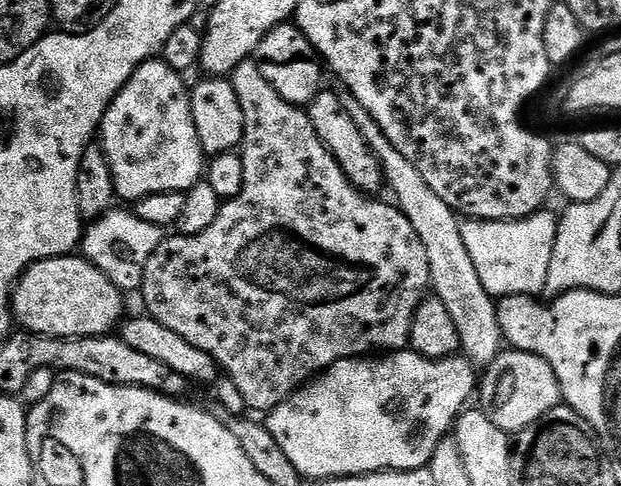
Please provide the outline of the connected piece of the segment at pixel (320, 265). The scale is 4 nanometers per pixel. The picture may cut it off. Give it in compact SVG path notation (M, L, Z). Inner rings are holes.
M254 58L246 59L237 65L230 76L233 90L237 92L237 101L241 101L241 113L245 113L245 133L241 154L245 165L245 185L237 197L226 200L217 213L217 221L205 229L205 233L197 233L190 237L164 238L163 244L149 257L145 265L145 277L141 288L146 314L152 319L161 321L173 333L185 337L189 345L197 345L205 353L209 353L241 391L252 412L270 413L281 401L288 399L294 391L311 382L316 375L336 366L348 359L359 359L372 353L394 353L404 350L410 344L413 317L419 304L428 298L431 285L429 273L429 257L425 257L425 245L421 245L421 237L417 237L417 229L409 225L409 217L400 211L398 206L390 202L378 203L375 197L368 197L358 191L345 177L341 165L333 157L333 153L317 137L311 124L311 116L304 108L295 107L261 73L258 62Z

